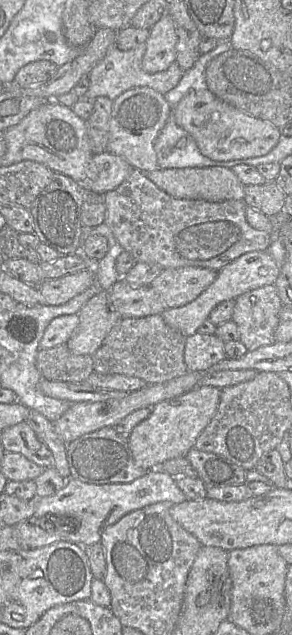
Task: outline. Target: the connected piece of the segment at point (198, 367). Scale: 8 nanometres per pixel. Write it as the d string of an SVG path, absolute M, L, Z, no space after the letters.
M195 333L187 337L184 362L188 372L206 372L225 359L224 344L215 334Z

